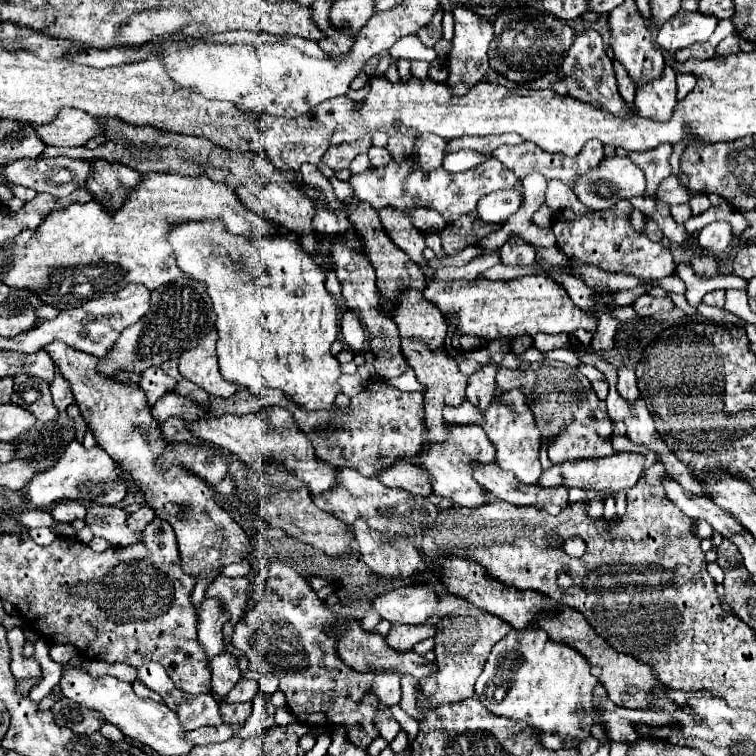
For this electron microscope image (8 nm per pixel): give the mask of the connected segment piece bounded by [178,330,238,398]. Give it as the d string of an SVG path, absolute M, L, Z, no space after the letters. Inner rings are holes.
M216 330L206 334L206 338L202 338L202 342L196 348L184 352L178 358L178 370L180 370L182 378L194 382L208 394L228 398L230 394L236 392L238 386L234 386L232 382L226 382L222 378L222 374L218 370L216 342L218 342Z

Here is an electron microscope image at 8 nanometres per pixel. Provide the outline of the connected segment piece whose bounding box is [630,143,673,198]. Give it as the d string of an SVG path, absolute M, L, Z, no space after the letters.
M663 143L656 150L648 150L642 154L630 154L634 164L646 174L646 194L644 198L656 198L656 190L660 182L670 176L670 164L668 156L672 154L671 144Z

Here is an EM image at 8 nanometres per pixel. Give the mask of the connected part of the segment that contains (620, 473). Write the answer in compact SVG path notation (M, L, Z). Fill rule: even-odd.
M616 452L606 458L588 458L588 460L572 460L572 462L562 462L562 464L552 464L542 472L542 478L538 480L536 486L564 486L564 488L582 488L582 490L604 490L610 488L612 492L618 490L628 490L632 488L644 468L644 454L640 452Z

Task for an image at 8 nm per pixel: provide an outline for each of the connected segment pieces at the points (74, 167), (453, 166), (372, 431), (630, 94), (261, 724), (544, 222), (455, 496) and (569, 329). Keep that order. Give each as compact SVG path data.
M66 156L20 160L4 166L2 176L10 184L22 184L36 192L48 192L56 198L66 198L76 188L86 186L90 162Z
M458 150L458 152L450 152L446 154L444 158L444 168L448 172L466 172L466 170L472 170L474 166L480 166L480 162L488 160L490 156L484 156L484 154L478 154L474 150Z
M370 378L360 394L350 400L350 422L346 426L354 434L352 446L358 450L354 464L350 468L358 470L362 476L376 476L378 470L394 464L400 456L416 454L420 442L424 440L424 410L420 392L400 392L394 386L388 386L384 378Z
M614 60L614 70L616 70L616 78L618 78L620 96L622 96L628 104L632 104L632 102L634 102L634 90L636 90L634 80L626 74L626 68L624 68L618 60Z
M258 692L258 696L254 698L254 710L250 714L250 718L244 722L244 726L236 732L238 738L254 738L258 734L262 734L264 730L270 730L274 724L274 712L276 708L270 702L270 696Z
M542 204L542 206L536 210L536 214L532 216L532 222L534 222L536 226L540 226L540 228L550 228L552 218L554 218L554 210L548 208L548 204Z
M448 424L448 438L446 440L422 442L422 450L414 458L408 458L408 460L412 460L422 472L430 474L432 488L434 488L436 496L450 498L454 504L460 504L460 506L482 506L486 502L482 486L478 486L474 482L472 468L468 468L468 464L474 460L486 462L486 464L494 462L494 446L490 444L490 440L486 438L486 432L480 426Z
M532 274L532 276L522 276L514 280L474 280L474 282L438 282L438 286L428 286L424 290L424 298L432 300L446 318L450 318L450 324L456 326L458 334L468 334L468 336L482 336L486 340L496 340L496 338L514 338L520 334L534 336L538 332L544 334L572 334L578 328L584 328L588 332L594 332L598 326L598 320L586 312L582 312L568 296L568 292L552 278Z

